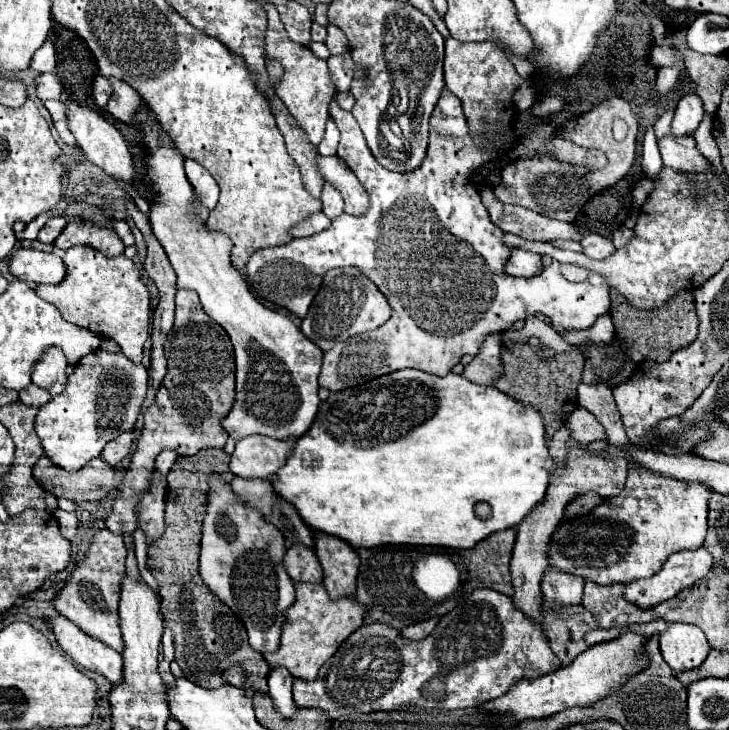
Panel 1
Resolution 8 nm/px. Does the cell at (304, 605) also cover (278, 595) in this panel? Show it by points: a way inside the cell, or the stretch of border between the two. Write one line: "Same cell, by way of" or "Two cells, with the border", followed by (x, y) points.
Two cells, with the border (263, 654), (268, 654), (268, 652), (276, 651), (279, 648), (281, 627), (285, 620), (284, 612), (293, 605), (296, 599), (294, 583)

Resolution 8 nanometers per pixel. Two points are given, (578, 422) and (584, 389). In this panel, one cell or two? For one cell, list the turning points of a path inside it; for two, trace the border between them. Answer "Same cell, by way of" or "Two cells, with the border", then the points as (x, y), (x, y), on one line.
Two cells, with the border (578, 406), (584, 407), (597, 418), (597, 421), (605, 429), (606, 440)

